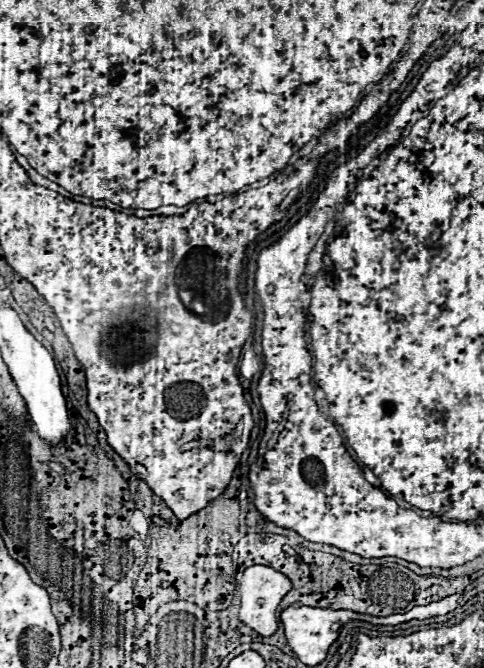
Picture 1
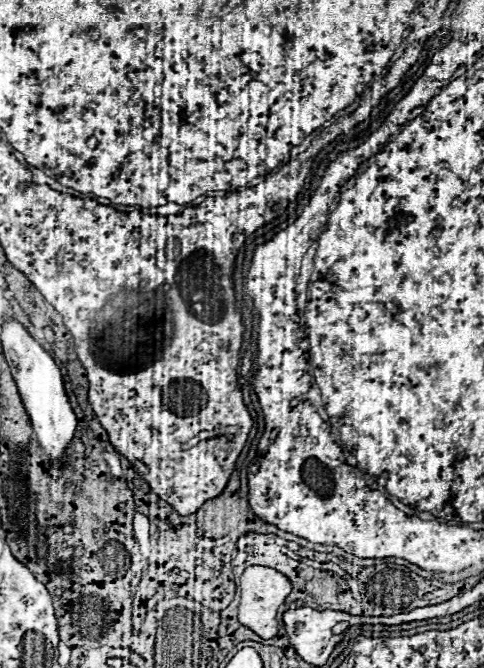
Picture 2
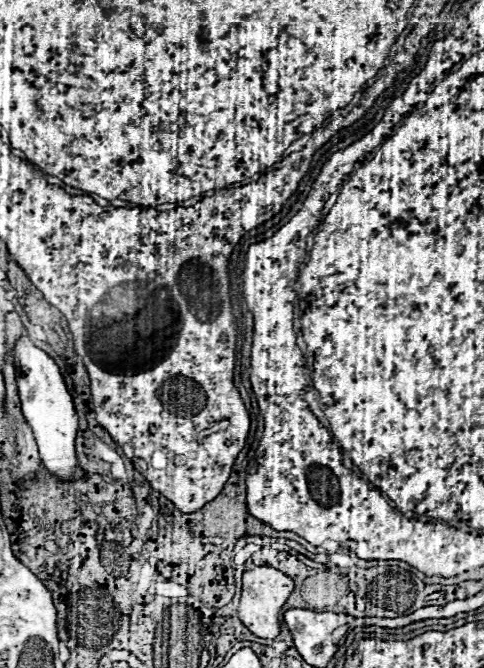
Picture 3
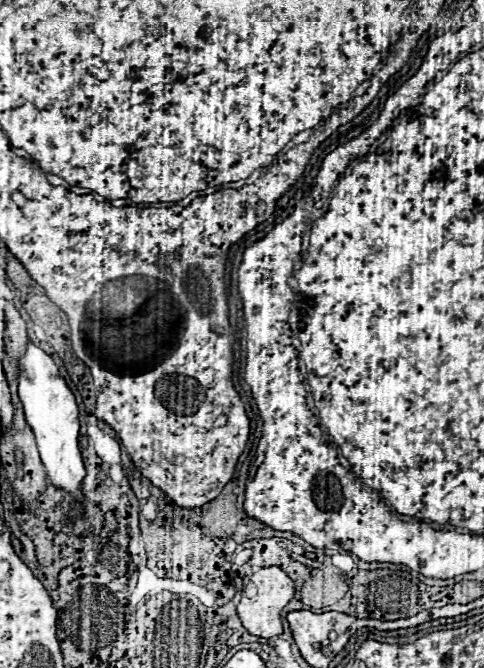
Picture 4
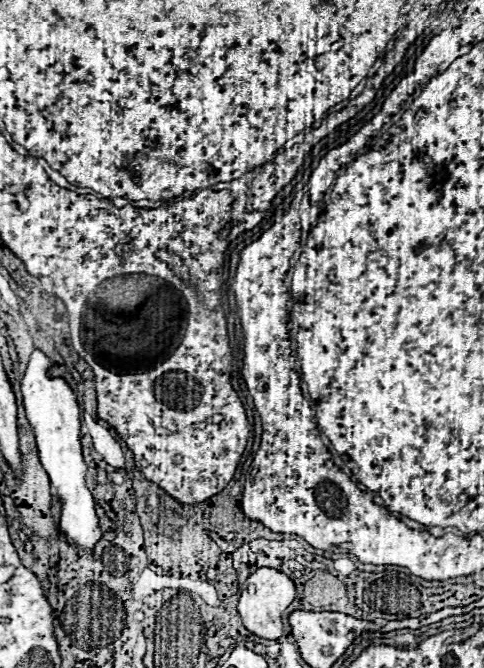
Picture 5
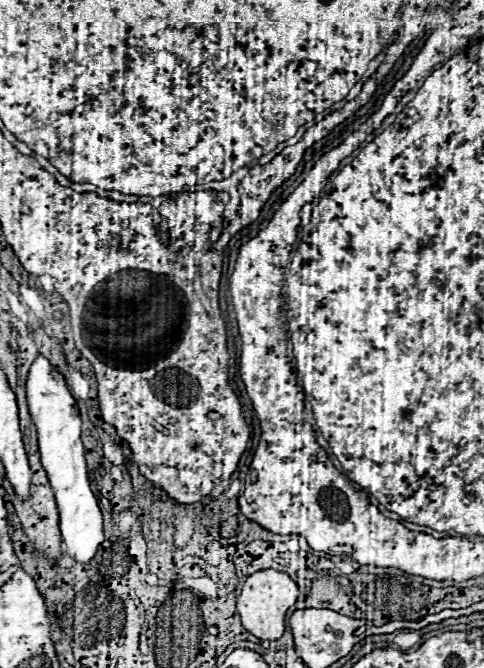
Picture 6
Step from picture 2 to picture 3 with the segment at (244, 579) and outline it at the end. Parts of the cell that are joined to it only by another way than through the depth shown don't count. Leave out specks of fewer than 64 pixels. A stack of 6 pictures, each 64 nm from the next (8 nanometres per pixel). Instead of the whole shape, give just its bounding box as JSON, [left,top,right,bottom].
[238,566,294,640]

